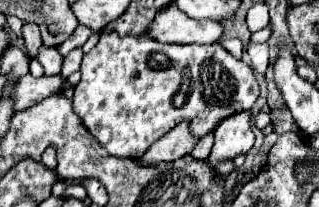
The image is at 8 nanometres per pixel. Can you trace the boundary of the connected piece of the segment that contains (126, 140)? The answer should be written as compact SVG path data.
M114 32L102 34L100 42L84 54L80 70L82 78L72 98L74 112L80 116L88 132L108 150L108 154L118 158L140 158L156 140L184 120L190 124L192 136L204 138L216 130L222 120L250 110L260 94L254 70L246 62L228 54L220 44L160 44L146 34L126 38L114 36Z

